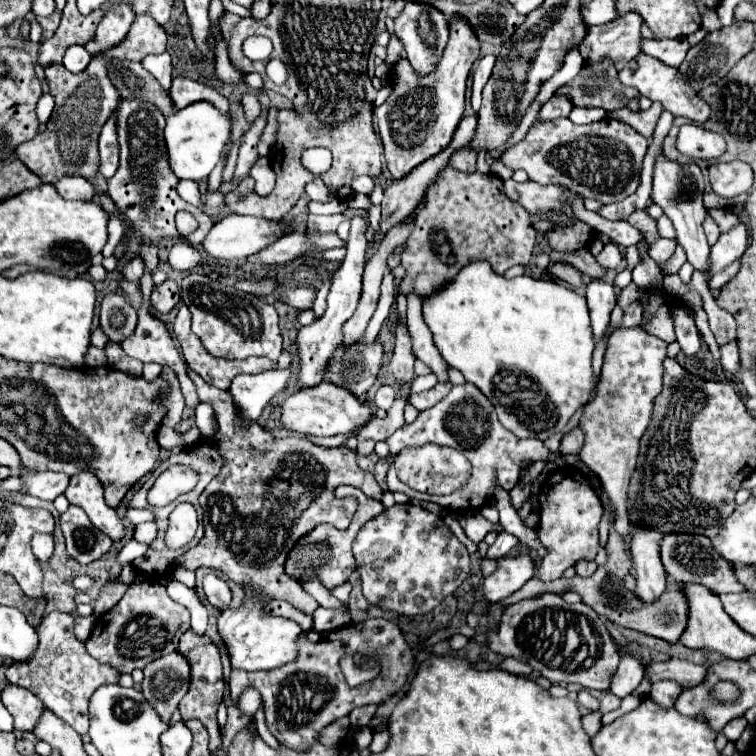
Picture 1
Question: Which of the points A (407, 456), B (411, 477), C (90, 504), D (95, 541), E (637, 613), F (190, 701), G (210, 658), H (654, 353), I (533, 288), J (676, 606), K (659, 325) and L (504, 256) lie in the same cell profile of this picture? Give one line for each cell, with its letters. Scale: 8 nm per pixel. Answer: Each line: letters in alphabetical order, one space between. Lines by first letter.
A B
C
D
E J
F G
H
I
K
L

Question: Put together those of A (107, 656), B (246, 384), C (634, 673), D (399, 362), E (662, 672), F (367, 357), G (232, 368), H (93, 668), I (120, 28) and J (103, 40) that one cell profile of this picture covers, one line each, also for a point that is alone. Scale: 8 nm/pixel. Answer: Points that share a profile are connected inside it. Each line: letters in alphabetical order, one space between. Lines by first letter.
A
B
C
D
E
F
G
H
I J

